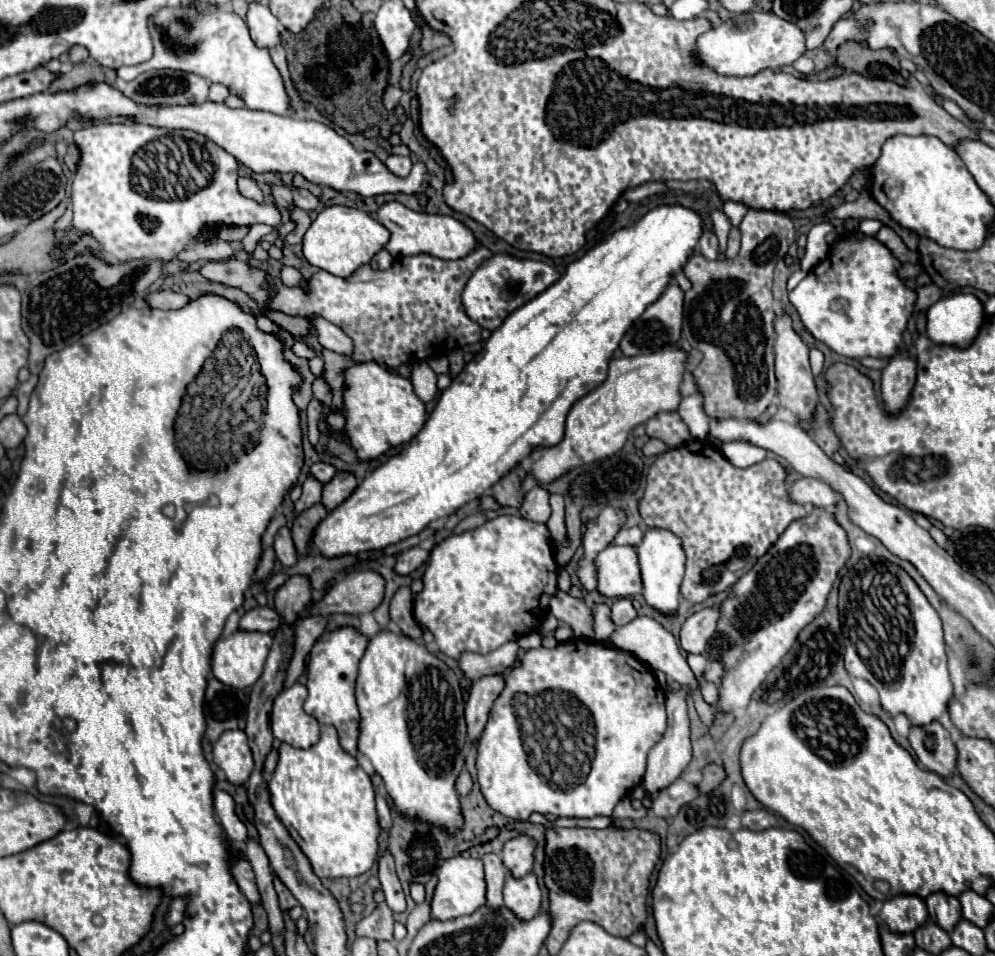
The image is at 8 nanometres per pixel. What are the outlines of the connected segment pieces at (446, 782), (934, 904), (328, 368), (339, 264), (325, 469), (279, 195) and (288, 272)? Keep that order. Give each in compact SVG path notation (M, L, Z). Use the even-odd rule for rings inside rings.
M380 630L370 638L360 660L356 700L362 716L358 750L382 776L394 806L406 816L456 832L462 826L462 816L454 782L464 768L468 748L456 674L416 640L392 630ZM406 662L410 662L410 678L406 676Z
M942 892L930 894L926 900L926 906L928 906L930 920L936 922L942 930L952 932L956 928L956 922L960 922L960 918L962 918L960 902L954 896L946 896Z
M324 350L322 352L324 360L324 372L326 372L326 382L332 386L333 401L330 406L332 413L341 411L344 408L342 384L344 384L343 372L348 368L360 364L344 354Z
M330 206L324 208L318 218L312 222L308 228L302 250L304 258L312 264L318 266L334 276L348 278L352 276L360 266L370 264L370 260L388 244L388 228L376 222L374 216L356 210L356 208L346 208L346 206Z
M318 462L318 464L312 464L310 474L312 474L320 484L326 484L326 482L330 482L330 480L332 480L332 476L336 474L336 470L334 470L330 464Z
M274 186L272 188L272 194L274 194L274 198L276 198L276 206L278 208L294 208L296 204L292 202L292 192L290 192L290 188L288 186Z
M282 268L280 278L288 288L304 288L304 290L308 288L308 280L296 268Z

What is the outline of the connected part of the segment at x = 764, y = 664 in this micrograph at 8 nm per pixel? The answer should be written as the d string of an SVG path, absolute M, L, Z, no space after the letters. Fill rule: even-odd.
M812 508L806 518L792 522L756 566L732 586L732 594L720 604L722 618L716 628L716 634L728 636L732 642L732 648L722 656L726 672L718 686L720 710L730 712L748 706L752 692L782 662L800 630L824 610L832 584L848 558L846 530L836 522L834 514ZM732 670L740 670L740 674Z

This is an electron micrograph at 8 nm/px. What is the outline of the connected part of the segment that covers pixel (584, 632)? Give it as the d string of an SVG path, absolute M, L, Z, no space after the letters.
M558 590L558 594L550 600L550 612L556 616L556 620L566 622L574 636L582 640L596 640L592 610L594 608L588 606L584 598L572 598L562 590Z

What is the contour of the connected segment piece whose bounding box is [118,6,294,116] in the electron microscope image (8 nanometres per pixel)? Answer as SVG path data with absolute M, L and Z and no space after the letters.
M204 6L196 16L192 28L184 30L182 24L178 22L182 16L186 16L186 10L162 8L150 20L150 30L154 40L152 60L138 66L118 68L118 78L134 80L136 76L140 76L140 72L160 70L160 68L192 72L210 82L224 84L230 90L230 94L236 92L236 96L240 96L246 108L250 110L264 110L280 116L294 116L294 108L290 104L290 98L286 94L278 68L272 64L268 50L254 46L244 20L240 20L234 12L220 12L214 6Z

